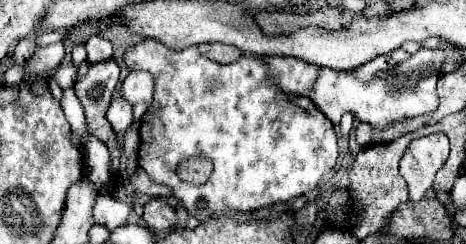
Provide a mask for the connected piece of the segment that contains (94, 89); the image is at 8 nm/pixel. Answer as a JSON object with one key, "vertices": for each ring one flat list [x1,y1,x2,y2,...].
{"vertices":[[108,60,108,62,98,62,98,64,90,64,90,70,84,78,80,78,76,84,74,84,74,90,76,90,76,96,86,112,86,130,88,134,96,136,100,142,104,142,110,150,110,170,112,170,112,176,118,178,120,176,120,156,122,156,122,150,118,148,118,142,116,142,116,134,110,126,110,122,106,120,106,110,110,106,110,100,112,100,112,92,118,84,118,74,120,74,120,68,114,60]]}

